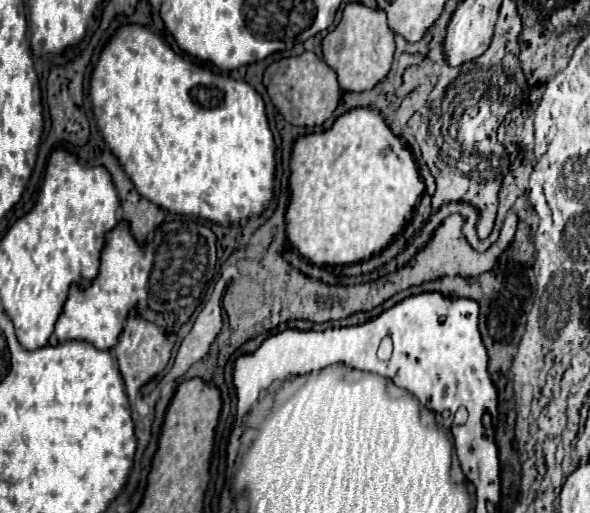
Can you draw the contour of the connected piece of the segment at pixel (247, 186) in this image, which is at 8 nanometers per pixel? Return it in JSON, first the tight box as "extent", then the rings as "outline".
{"extent":[90,26,276,226],"outline":[[[124,26],[116,32],[116,36],[104,46],[100,60],[92,72],[92,80],[90,80],[90,100],[92,100],[92,108],[94,108],[94,116],[96,116],[96,124],[100,124],[102,130],[102,138],[104,142],[110,146],[110,150],[114,152],[114,156],[118,158],[118,162],[122,164],[124,172],[128,174],[128,178],[132,180],[132,184],[136,186],[136,190],[148,198],[150,202],[154,202],[160,208],[166,208],[172,214],[182,214],[182,216],[196,216],[208,222],[216,222],[220,226],[238,226],[244,220],[256,218],[260,216],[272,202],[274,198],[274,174],[276,174],[276,144],[274,144],[274,136],[264,112],[264,100],[262,96],[246,82],[242,80],[234,80],[230,76],[222,76],[216,74],[212,70],[204,70],[198,64],[184,60],[180,54],[176,54],[170,46],[166,46],[162,42],[160,36],[152,34],[148,28],[144,26]]]}

